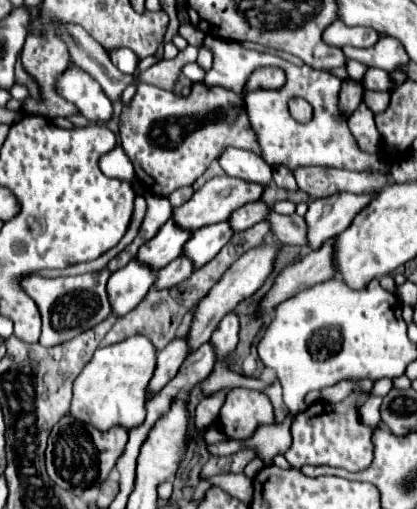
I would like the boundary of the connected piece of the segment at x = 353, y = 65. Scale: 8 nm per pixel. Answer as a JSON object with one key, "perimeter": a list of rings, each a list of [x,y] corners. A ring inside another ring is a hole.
{"perimeter":[[[348,60],[346,62],[346,72],[348,72],[348,78],[350,80],[361,82],[364,72],[366,72],[366,66],[360,64],[360,62],[356,62],[356,60]]]}

